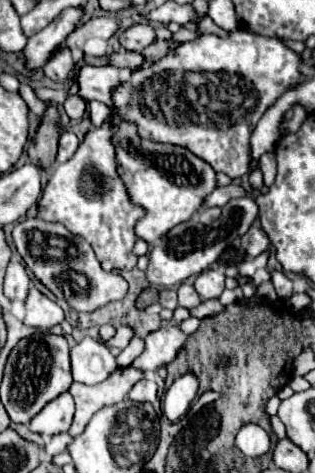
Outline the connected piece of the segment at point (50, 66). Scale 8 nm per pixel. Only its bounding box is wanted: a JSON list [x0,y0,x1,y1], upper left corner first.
[43,43,75,83]

